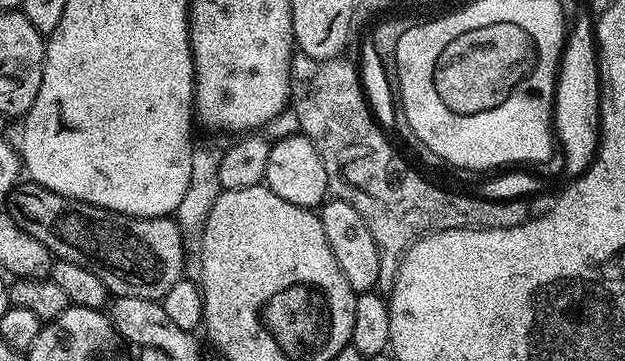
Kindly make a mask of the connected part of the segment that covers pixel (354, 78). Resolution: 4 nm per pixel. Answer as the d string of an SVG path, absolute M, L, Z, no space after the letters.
M302 53L291 57L291 93L289 96L290 114L297 117L299 131L306 135L317 149L325 165L327 186L336 199L350 199L367 220L367 227L373 233L373 241L379 246L381 273L378 290L390 293L399 272L399 264L406 251L417 239L433 231L452 231L453 229L501 229L520 227L529 218L526 202L523 199L504 198L504 203L494 203L491 199L474 199L471 195L454 195L439 187L423 183L417 172L395 152L395 147L386 139L384 128L376 122L367 103L367 97L360 83L360 68L350 63L347 57L334 59L314 59Z

